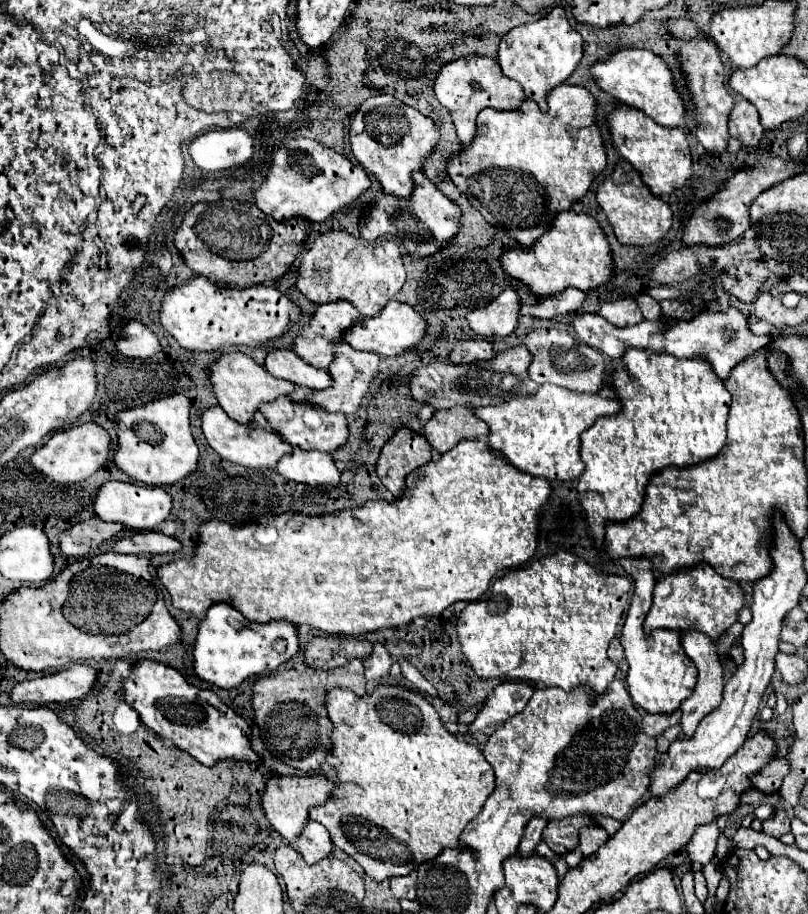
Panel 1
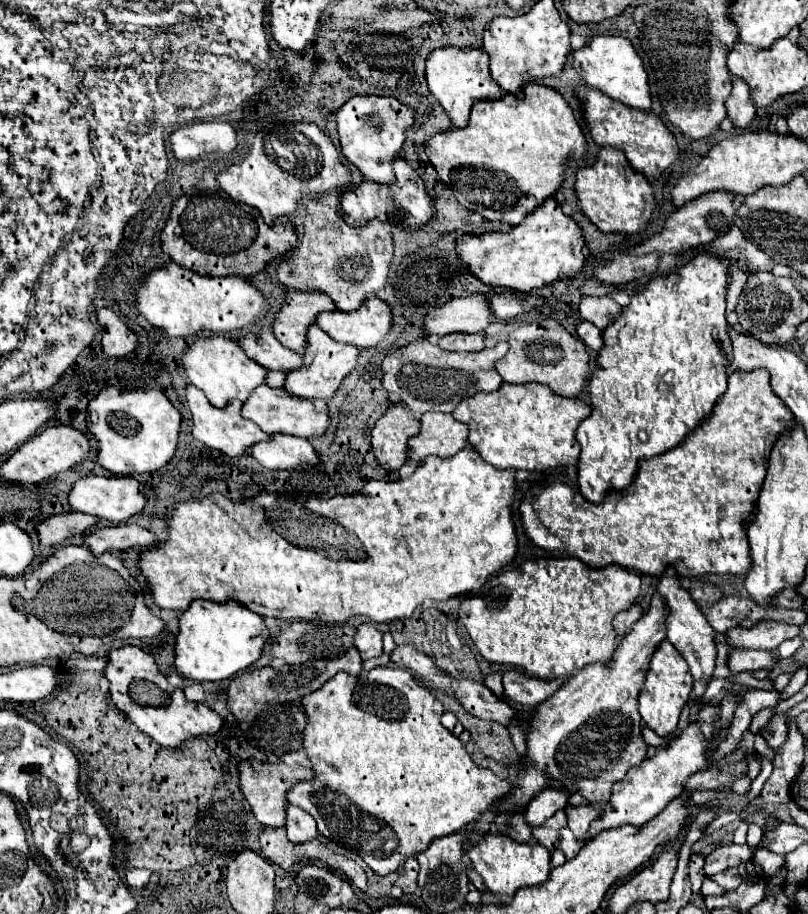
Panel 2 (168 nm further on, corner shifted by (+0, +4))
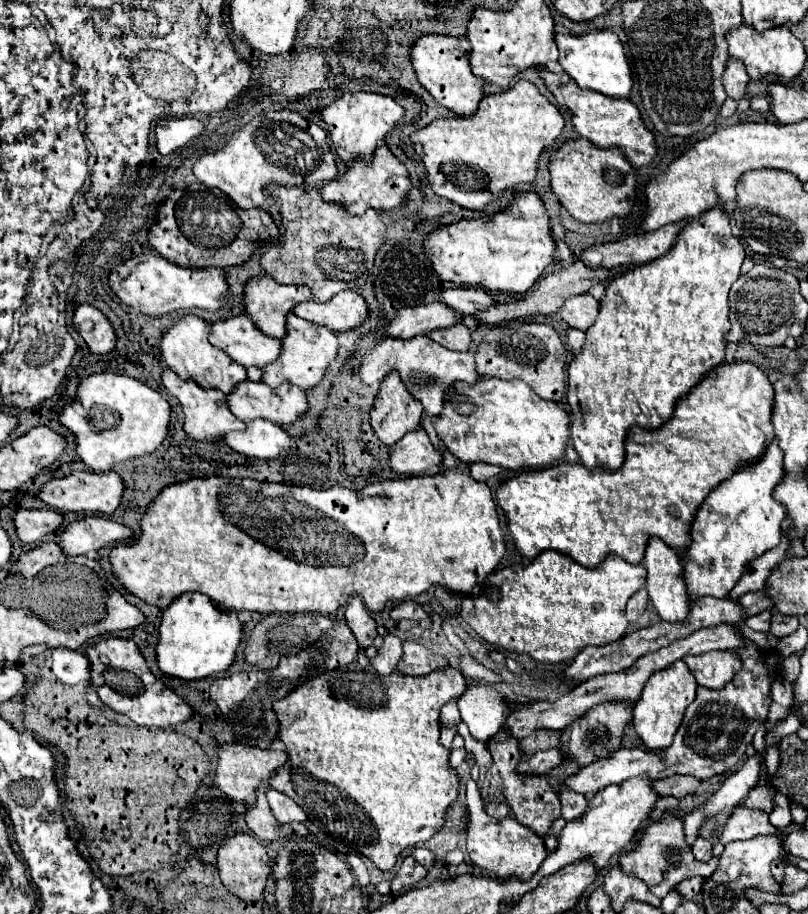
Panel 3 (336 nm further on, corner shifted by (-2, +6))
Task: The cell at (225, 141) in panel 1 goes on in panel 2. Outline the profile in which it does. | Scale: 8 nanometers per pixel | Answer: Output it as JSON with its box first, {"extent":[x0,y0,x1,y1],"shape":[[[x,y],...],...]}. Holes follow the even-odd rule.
{"extent":[169,122,235,160],"shape":[[[195,122],[169,134],[171,152],[177,160],[193,160],[201,152],[233,152],[235,130],[227,122]]]}

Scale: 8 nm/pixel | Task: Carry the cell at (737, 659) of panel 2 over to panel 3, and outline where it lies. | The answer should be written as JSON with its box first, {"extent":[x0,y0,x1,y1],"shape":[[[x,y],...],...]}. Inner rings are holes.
{"extent":[683,650,743,688],"shape":[[[715,650],[699,656],[685,656],[683,662],[695,674],[697,682],[705,688],[723,688],[743,666],[735,650]]]}

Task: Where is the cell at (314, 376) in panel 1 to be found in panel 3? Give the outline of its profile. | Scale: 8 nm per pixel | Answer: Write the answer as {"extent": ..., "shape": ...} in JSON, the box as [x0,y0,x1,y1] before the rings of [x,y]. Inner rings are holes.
{"extent":[209,316,283,368],"shape":[[[235,316],[211,326],[209,340],[243,366],[265,368],[283,352],[281,342],[263,334],[249,316]]]}

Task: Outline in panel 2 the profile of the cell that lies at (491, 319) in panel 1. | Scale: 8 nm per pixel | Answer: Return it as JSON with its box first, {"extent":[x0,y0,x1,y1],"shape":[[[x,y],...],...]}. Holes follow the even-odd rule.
{"extent":[423,294,491,336],"shape":[[[471,294],[453,298],[423,318],[427,336],[443,336],[451,332],[483,332],[491,322],[491,310],[485,296]]]}

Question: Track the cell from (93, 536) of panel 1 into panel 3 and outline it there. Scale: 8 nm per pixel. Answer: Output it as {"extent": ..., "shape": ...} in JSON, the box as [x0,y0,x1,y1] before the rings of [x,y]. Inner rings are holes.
{"extent":[15,508,65,544],"shape":[[[43,508],[43,510],[19,510],[15,516],[17,536],[23,544],[37,544],[47,534],[53,534],[63,524],[65,516],[61,512]]]}

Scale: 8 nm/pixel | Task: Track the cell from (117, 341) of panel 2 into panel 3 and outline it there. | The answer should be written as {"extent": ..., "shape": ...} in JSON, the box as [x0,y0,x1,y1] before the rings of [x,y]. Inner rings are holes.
{"extent":[75,304,117,354],"shape":[[[83,304],[75,310],[75,328],[95,354],[109,354],[117,346],[117,334],[109,318],[91,304]]]}

